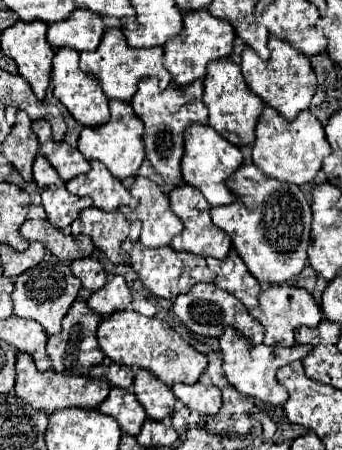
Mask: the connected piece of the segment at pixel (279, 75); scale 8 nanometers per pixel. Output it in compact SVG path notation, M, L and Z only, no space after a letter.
M269 37L267 43L271 57L269 61L263 61L251 47L245 45L241 55L241 71L249 85L249 89L259 95L267 105L277 107L279 113L283 113L285 119L295 119L301 111L305 111L311 103L311 97L315 95L315 73L309 63L309 57L295 47L291 47L287 41Z

